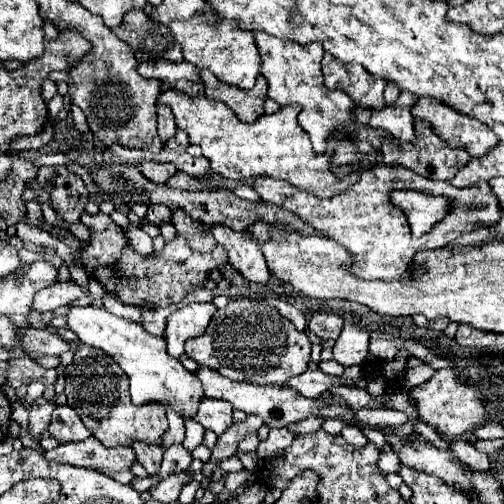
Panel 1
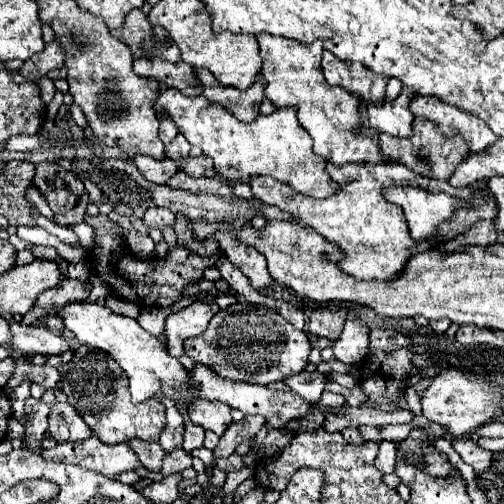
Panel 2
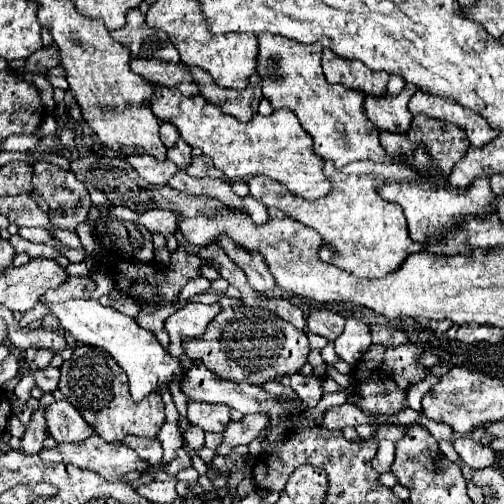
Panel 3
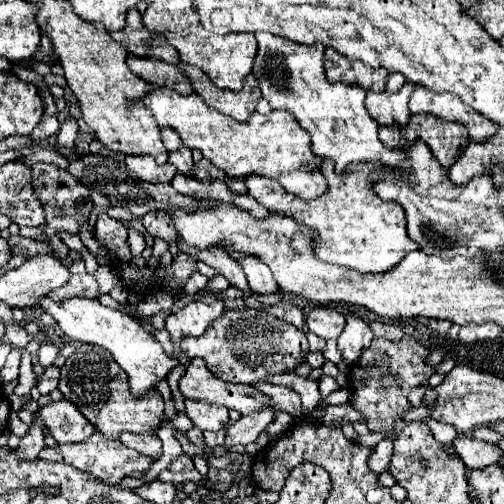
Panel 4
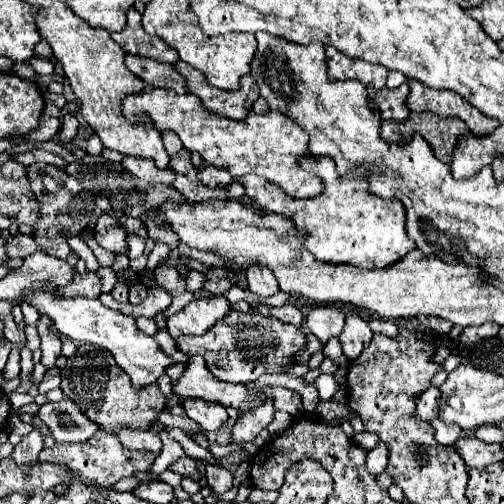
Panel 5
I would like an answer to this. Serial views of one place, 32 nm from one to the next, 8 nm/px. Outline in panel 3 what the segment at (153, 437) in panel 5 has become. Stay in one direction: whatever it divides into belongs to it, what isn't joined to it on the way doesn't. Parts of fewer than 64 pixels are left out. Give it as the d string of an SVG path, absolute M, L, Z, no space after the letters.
M124 436L122 440L128 448L136 450L150 466L156 466L162 460L162 444L158 438L144 438L144 436Z

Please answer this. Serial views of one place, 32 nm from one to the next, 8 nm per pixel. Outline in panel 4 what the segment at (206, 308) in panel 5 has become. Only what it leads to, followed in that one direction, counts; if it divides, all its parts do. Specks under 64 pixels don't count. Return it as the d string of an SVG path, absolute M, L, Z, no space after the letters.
M216 298L210 304L206 304L202 300L194 300L180 312L170 314L166 320L166 330L170 332L174 346L180 344L182 336L202 336L206 332L206 328L218 316L224 314L224 310L226 310L224 300Z

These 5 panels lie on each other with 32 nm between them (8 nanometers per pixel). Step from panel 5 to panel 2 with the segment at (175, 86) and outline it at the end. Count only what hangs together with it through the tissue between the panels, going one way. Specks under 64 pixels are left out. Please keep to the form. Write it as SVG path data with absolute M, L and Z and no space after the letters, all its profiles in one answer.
M134 60L134 72L160 82L160 86L178 88L180 92L186 90L192 96L202 92L202 86L198 84L194 76L194 68L186 62L164 62L164 60Z

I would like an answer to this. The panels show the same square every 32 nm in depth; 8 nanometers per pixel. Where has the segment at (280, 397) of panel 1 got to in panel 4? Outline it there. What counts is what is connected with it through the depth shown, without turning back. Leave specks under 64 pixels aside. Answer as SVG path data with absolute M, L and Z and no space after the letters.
M200 358L190 360L186 374L178 382L178 390L188 400L222 404L226 408L238 410L240 414L250 414L272 404L272 398L248 384L232 384L218 380Z

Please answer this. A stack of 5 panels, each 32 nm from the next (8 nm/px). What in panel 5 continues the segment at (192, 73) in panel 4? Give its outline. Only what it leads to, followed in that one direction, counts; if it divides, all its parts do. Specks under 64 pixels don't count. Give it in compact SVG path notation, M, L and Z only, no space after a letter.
M178 60L174 68L184 76L188 92L198 96L210 112L218 112L220 116L242 120L250 112L252 102L258 98L258 88L250 76L240 78L238 90L218 90L218 88L212 88L204 80L204 76L196 68L188 66L186 62Z

